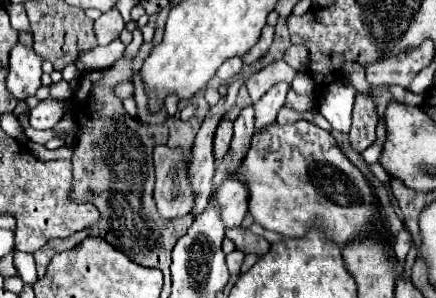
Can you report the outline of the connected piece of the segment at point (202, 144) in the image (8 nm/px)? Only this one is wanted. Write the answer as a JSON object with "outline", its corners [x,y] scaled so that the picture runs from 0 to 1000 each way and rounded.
{"outline":[[[553,248],[553,268],[539,275],[525,295],[521,322],[507,329],[502,349],[493,349],[475,376],[475,389],[470,389],[470,403],[466,403],[456,443],[452,443],[447,490],[443,490],[443,523],[438,523],[438,550],[433,550],[433,604],[438,604],[443,638],[447,638],[447,711],[443,711],[447,725],[461,718],[461,705],[475,691],[475,671],[489,644],[484,604],[489,604],[489,577],[493,577],[493,537],[489,537],[489,450],[493,450],[493,430],[507,409],[507,396],[521,383],[521,369],[539,349],[544,302],[567,262],[571,255]]]}

